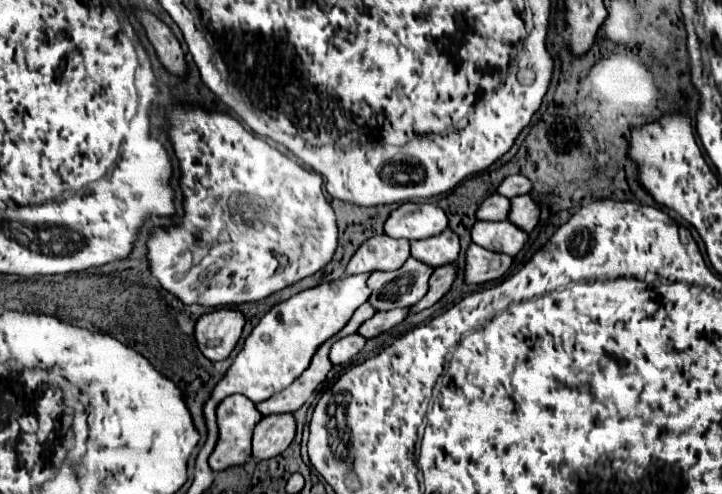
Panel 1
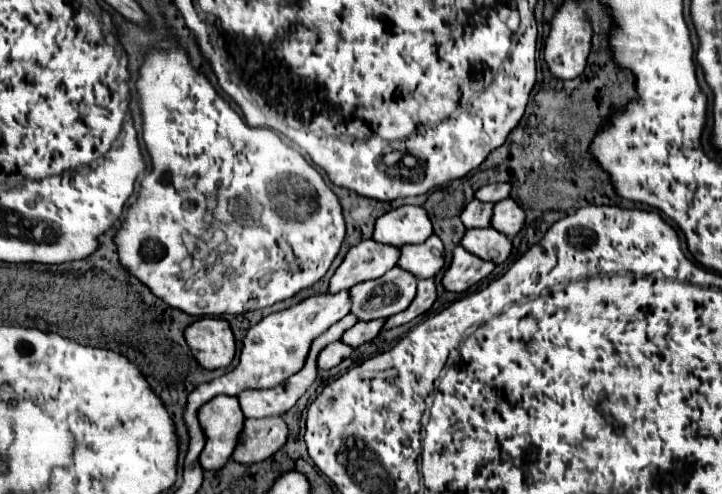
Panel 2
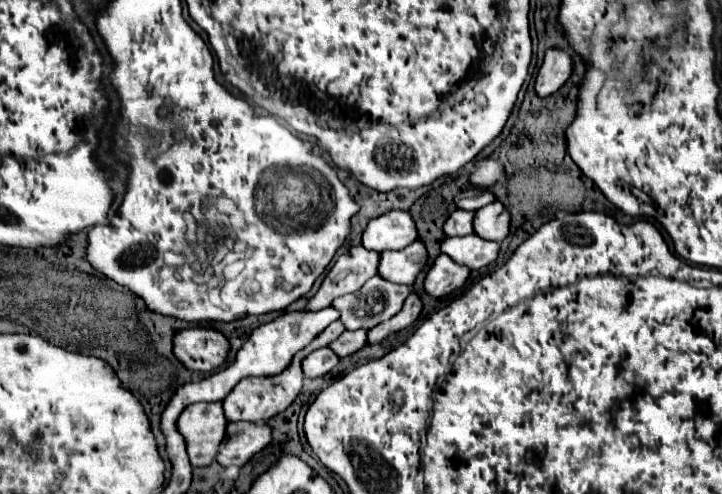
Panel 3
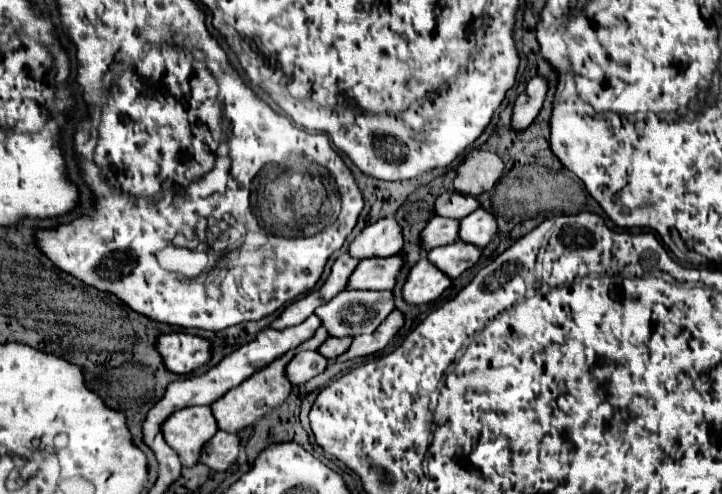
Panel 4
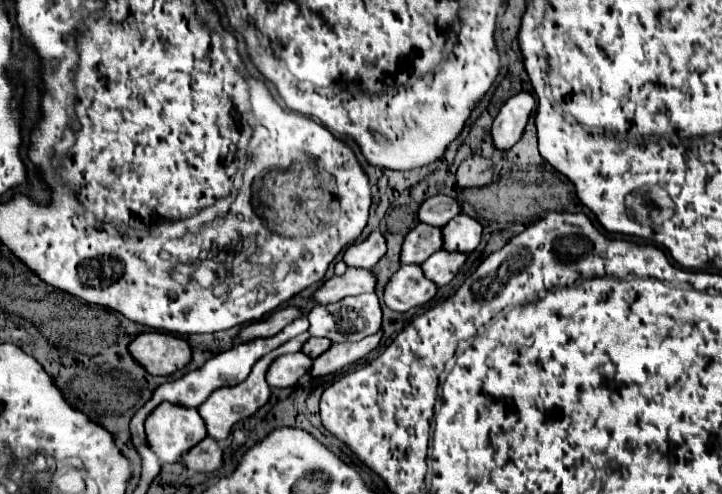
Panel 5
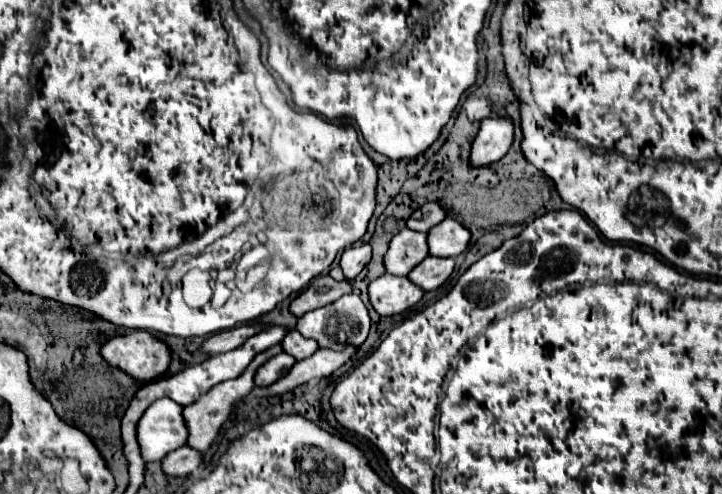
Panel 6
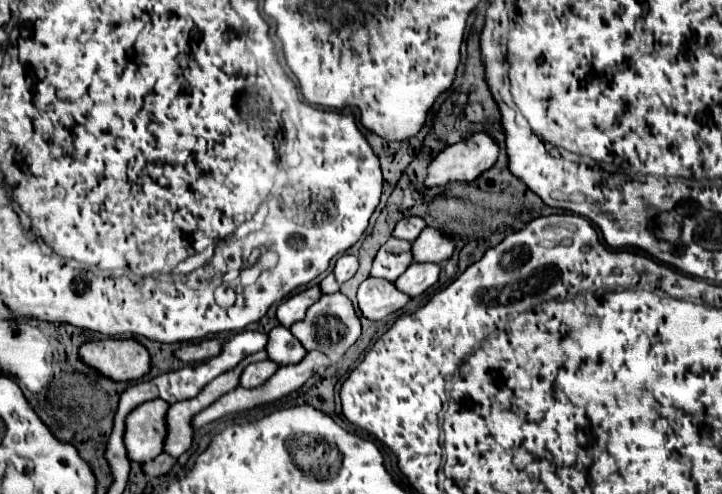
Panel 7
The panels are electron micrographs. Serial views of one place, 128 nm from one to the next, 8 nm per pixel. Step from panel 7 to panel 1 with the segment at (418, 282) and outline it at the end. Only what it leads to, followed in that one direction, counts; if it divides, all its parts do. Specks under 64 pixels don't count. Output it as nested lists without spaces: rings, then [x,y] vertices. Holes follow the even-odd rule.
[[[476,222],[472,226],[472,242],[490,250],[516,256],[526,244],[528,234],[516,228],[512,222]]]

